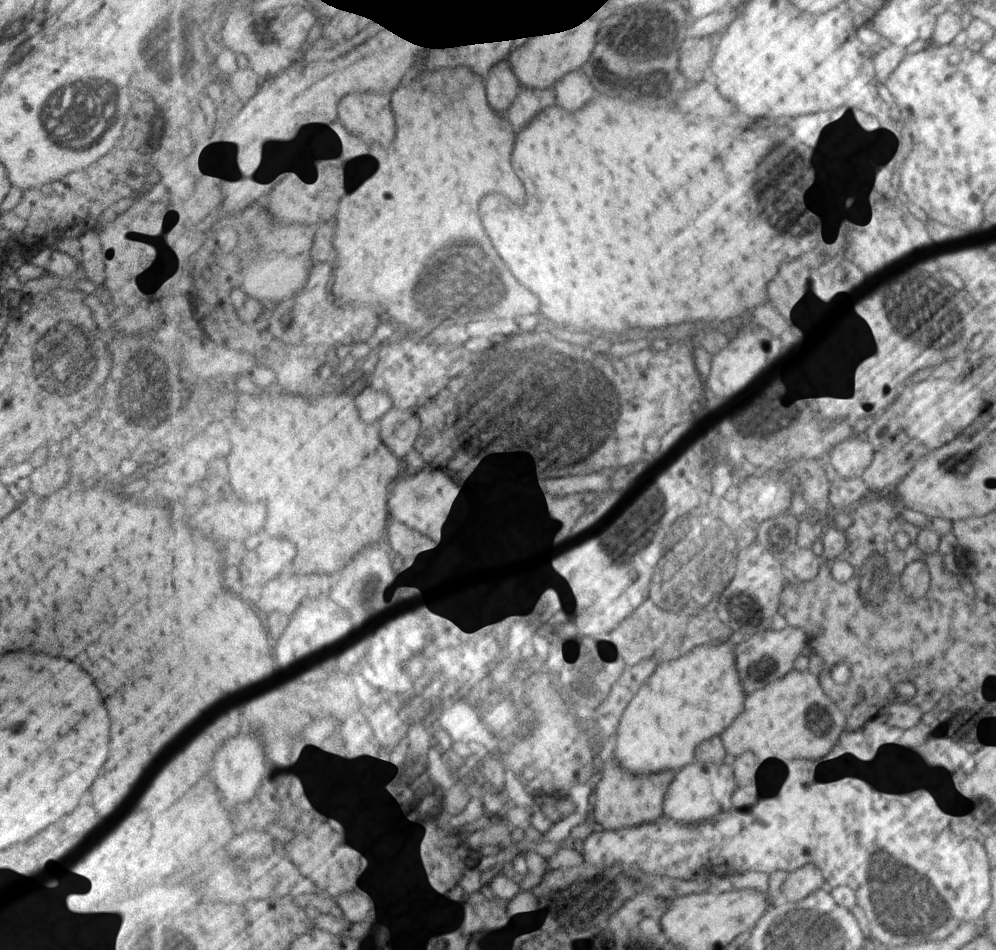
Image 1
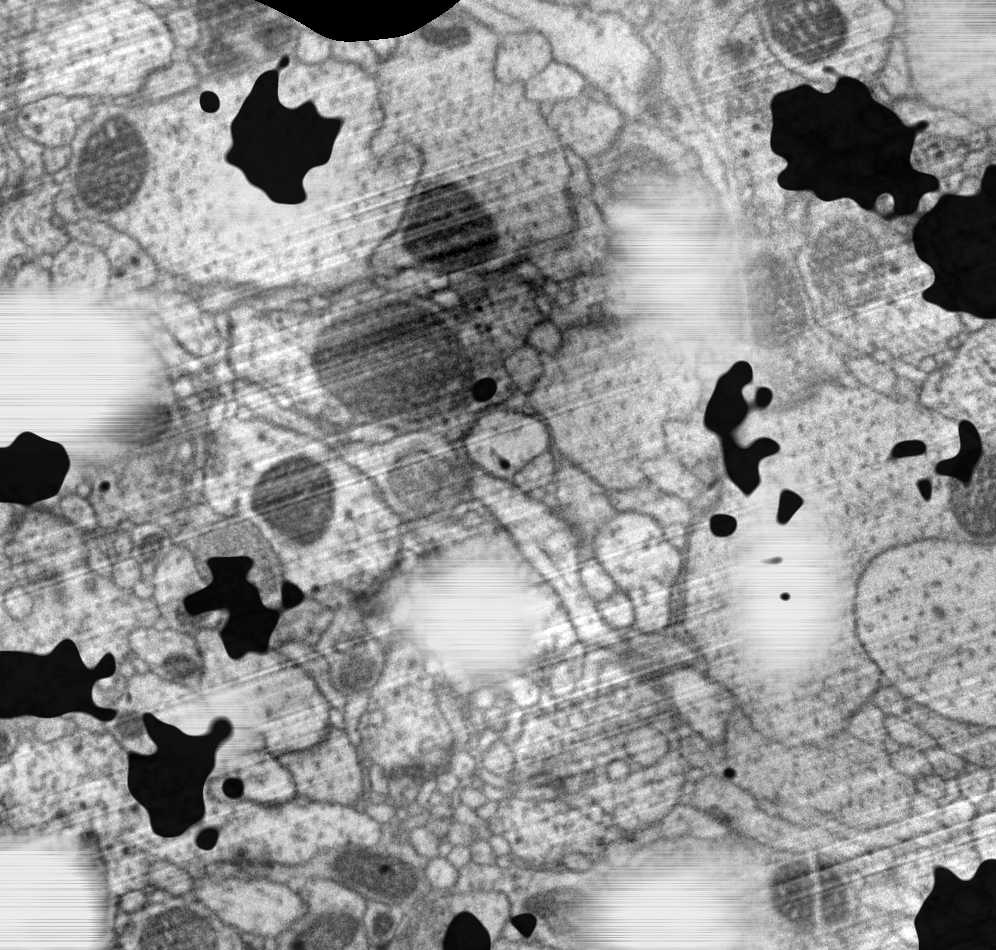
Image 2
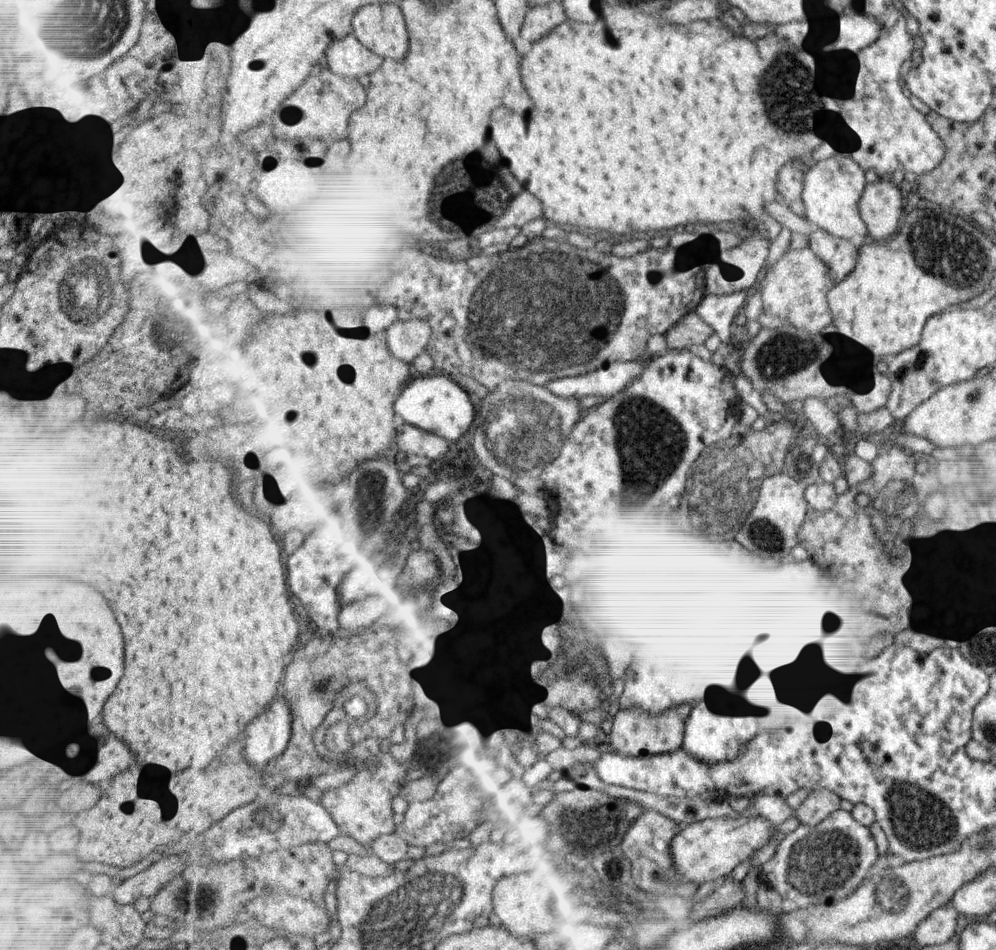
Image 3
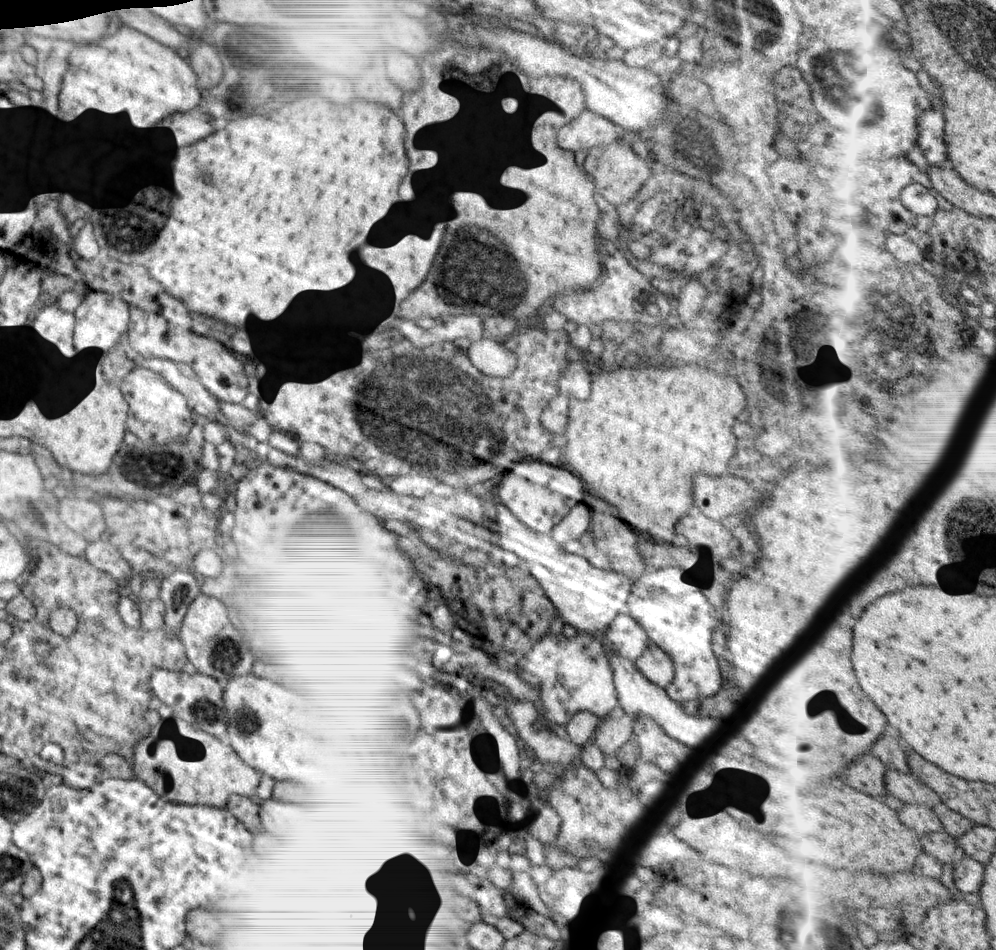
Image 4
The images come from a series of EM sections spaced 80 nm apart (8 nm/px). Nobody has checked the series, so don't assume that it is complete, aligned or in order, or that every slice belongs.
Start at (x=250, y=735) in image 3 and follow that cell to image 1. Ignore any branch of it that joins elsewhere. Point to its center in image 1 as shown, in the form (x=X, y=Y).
(x=240, y=772)

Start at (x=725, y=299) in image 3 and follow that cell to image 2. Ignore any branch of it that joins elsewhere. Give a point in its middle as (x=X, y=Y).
(x=172, y=356)

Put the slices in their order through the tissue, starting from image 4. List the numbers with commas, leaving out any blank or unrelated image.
4, 2, 1, 3

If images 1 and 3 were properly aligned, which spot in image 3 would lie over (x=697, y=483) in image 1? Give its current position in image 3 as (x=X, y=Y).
(x=725, y=417)

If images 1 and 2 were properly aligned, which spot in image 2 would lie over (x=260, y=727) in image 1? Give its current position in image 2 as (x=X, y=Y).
(x=686, y=679)

